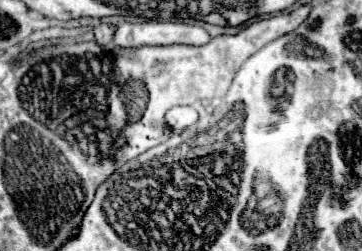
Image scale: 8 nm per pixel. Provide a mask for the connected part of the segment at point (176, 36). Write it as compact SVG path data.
M141 22L121 24L115 32L113 44L123 48L157 46L157 44L193 44L201 46L209 42L209 34L203 26L181 22Z

